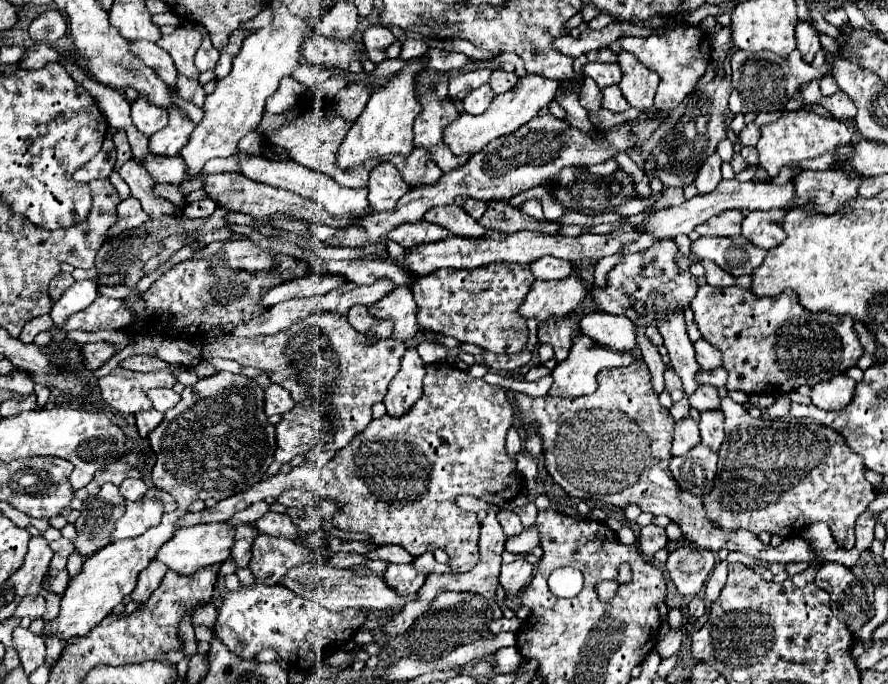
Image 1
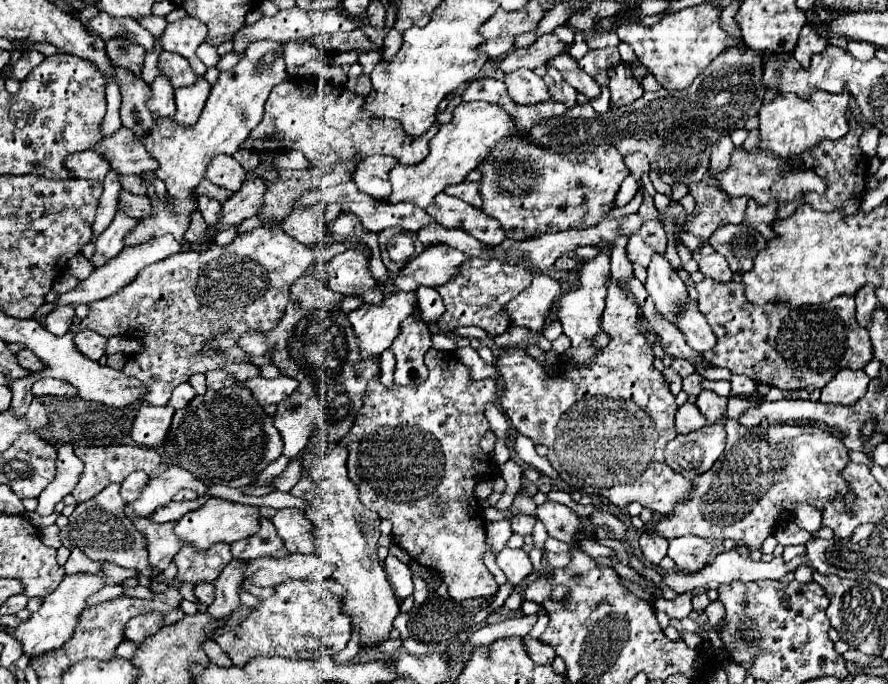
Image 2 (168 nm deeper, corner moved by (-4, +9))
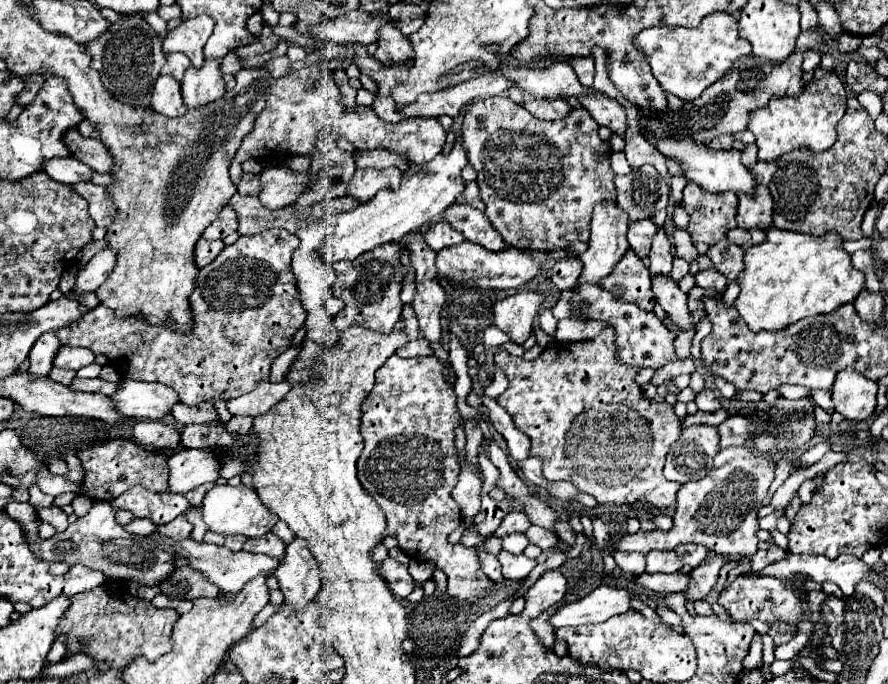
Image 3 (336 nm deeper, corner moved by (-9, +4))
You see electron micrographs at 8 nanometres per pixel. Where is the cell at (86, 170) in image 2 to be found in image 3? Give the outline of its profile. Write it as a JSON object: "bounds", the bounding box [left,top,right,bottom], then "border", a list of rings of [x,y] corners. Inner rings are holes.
{"bounds":[42,155,92,185],"border":[[[72,155],[70,157],[56,157],[56,159],[48,161],[48,163],[44,163],[42,171],[48,173],[50,179],[60,181],[64,185],[90,181],[90,175],[92,175],[92,169],[86,167],[84,163],[80,163],[78,159],[74,159]]]}

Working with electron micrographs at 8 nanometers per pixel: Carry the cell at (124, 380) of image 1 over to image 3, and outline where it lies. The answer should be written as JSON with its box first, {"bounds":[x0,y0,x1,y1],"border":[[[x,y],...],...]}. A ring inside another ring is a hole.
{"bounds":[60,229,306,407],"border":[[[268,229],[268,231],[262,231],[262,233],[258,233],[258,235],[250,235],[250,237],[244,235],[244,237],[240,237],[234,245],[224,247],[216,261],[212,261],[210,265],[206,265],[206,267],[202,267],[202,269],[198,271],[196,289],[194,289],[194,293],[192,293],[192,297],[190,297],[190,307],[192,307],[192,315],[194,315],[194,331],[188,333],[188,335],[178,333],[172,325],[170,325],[170,327],[164,327],[164,325],[152,327],[152,325],[144,323],[144,321],[138,319],[138,317],[116,319],[116,317],[114,317],[114,311],[110,311],[110,309],[104,307],[104,305],[98,305],[98,307],[94,307],[92,311],[88,311],[86,315],[82,315],[82,319],[80,319],[78,323],[62,327],[62,329],[60,329],[60,341],[62,341],[62,345],[70,345],[70,347],[86,347],[86,349],[90,349],[94,355],[104,355],[104,357],[108,357],[108,361],[112,361],[112,363],[120,363],[120,361],[124,361],[125,359],[127,363],[127,371],[124,371],[125,378],[142,382],[164,383],[164,385],[172,387],[172,389],[180,395],[180,401],[182,401],[184,405],[188,405],[188,407],[196,407],[196,403],[200,403],[200,401],[218,401],[218,399],[228,401],[228,399],[232,399],[232,397],[238,397],[238,395],[242,395],[242,393],[252,391],[252,387],[256,387],[256,383],[266,381],[268,375],[270,375],[270,365],[272,365],[272,361],[274,361],[280,353],[284,353],[286,349],[290,349],[292,337],[294,337],[296,331],[304,325],[306,311],[304,311],[304,307],[302,307],[302,303],[300,303],[300,297],[294,297],[294,273],[292,273],[292,267],[290,267],[290,257],[292,257],[292,253],[294,253],[294,235],[290,235],[290,233],[284,231],[284,229]]]}

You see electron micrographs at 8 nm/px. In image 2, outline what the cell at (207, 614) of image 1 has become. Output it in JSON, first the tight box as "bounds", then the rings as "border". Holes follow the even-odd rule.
{"bounds":[195,584,213,604],"border":[[[197,584],[195,586],[195,598],[203,604],[213,604],[213,584]]]}

